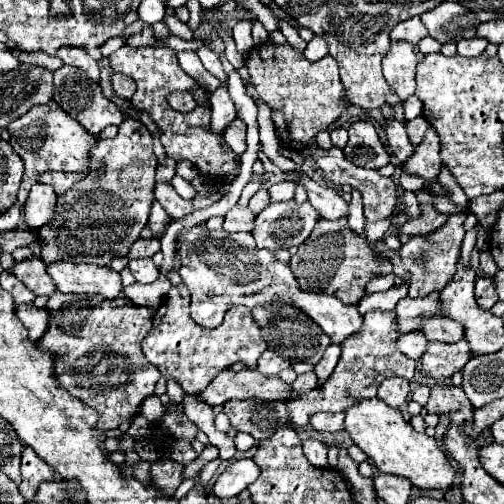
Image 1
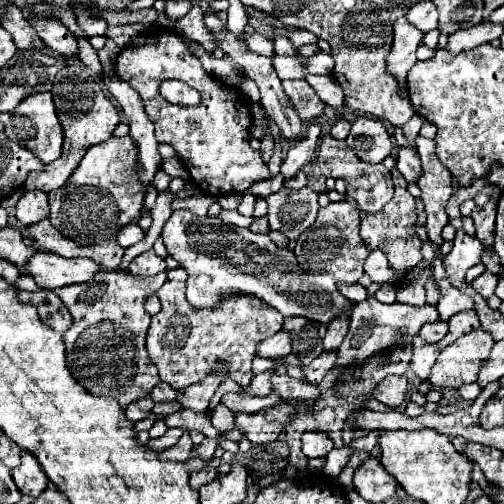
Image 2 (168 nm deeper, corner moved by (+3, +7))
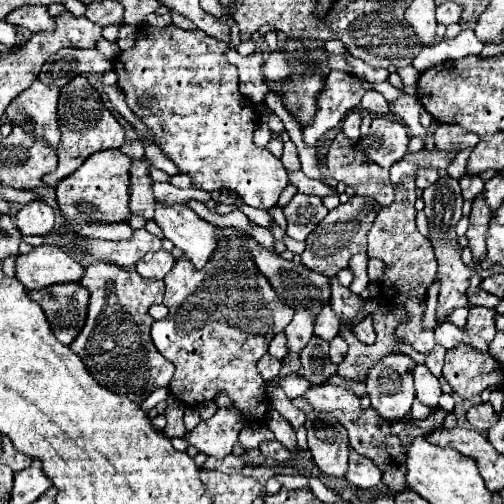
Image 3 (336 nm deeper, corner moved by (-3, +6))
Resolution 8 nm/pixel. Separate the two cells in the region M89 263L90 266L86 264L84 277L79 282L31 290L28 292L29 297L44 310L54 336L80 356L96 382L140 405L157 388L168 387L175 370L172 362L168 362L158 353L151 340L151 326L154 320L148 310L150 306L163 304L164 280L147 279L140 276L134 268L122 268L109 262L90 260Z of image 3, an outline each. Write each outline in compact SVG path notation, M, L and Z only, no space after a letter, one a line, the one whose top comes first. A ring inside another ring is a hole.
M90 260L90 266L86 264L84 277L80 279L80 285L89 293L89 309L84 328L80 331L69 347L80 356L92 378L100 385L112 392L121 393L136 404L141 404L156 390L168 387L174 374L172 362L168 362L156 350L151 340L151 326L154 322L148 310L150 306L163 304L165 283L163 279L147 279L136 270L115 266L109 262Z
M79 281L52 285L28 293L44 310L54 336L66 346L72 344L87 320L88 290Z

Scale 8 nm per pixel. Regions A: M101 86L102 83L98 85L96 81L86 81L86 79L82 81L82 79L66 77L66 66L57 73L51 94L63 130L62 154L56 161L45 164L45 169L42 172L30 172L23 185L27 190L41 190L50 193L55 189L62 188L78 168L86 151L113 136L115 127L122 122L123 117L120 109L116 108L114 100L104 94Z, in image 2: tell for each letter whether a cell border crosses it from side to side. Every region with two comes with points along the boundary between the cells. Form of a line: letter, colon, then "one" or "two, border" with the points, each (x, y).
A: one

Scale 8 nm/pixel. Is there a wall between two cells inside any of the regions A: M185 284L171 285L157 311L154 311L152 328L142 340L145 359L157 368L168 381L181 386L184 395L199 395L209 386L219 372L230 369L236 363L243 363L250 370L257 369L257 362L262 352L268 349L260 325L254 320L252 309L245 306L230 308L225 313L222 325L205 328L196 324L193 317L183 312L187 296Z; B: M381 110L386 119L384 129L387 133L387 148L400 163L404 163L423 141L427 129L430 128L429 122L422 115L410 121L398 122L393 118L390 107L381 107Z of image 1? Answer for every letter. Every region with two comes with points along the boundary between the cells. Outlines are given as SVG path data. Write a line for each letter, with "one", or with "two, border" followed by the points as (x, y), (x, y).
A: one
B: two, border (406, 122), (404, 124), (406, 135), (413, 149)

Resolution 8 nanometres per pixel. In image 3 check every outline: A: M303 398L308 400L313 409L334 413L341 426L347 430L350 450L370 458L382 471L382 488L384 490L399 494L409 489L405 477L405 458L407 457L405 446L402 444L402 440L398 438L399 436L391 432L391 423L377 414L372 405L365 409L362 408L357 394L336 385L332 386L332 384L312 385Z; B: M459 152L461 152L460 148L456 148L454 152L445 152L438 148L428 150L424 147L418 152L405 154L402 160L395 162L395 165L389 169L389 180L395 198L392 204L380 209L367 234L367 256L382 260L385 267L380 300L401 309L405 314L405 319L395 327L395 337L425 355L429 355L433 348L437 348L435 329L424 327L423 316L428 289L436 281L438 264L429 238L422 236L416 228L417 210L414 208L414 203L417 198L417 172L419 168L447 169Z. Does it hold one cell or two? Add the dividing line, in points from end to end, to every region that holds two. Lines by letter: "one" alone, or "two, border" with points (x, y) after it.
A: one
B: one

